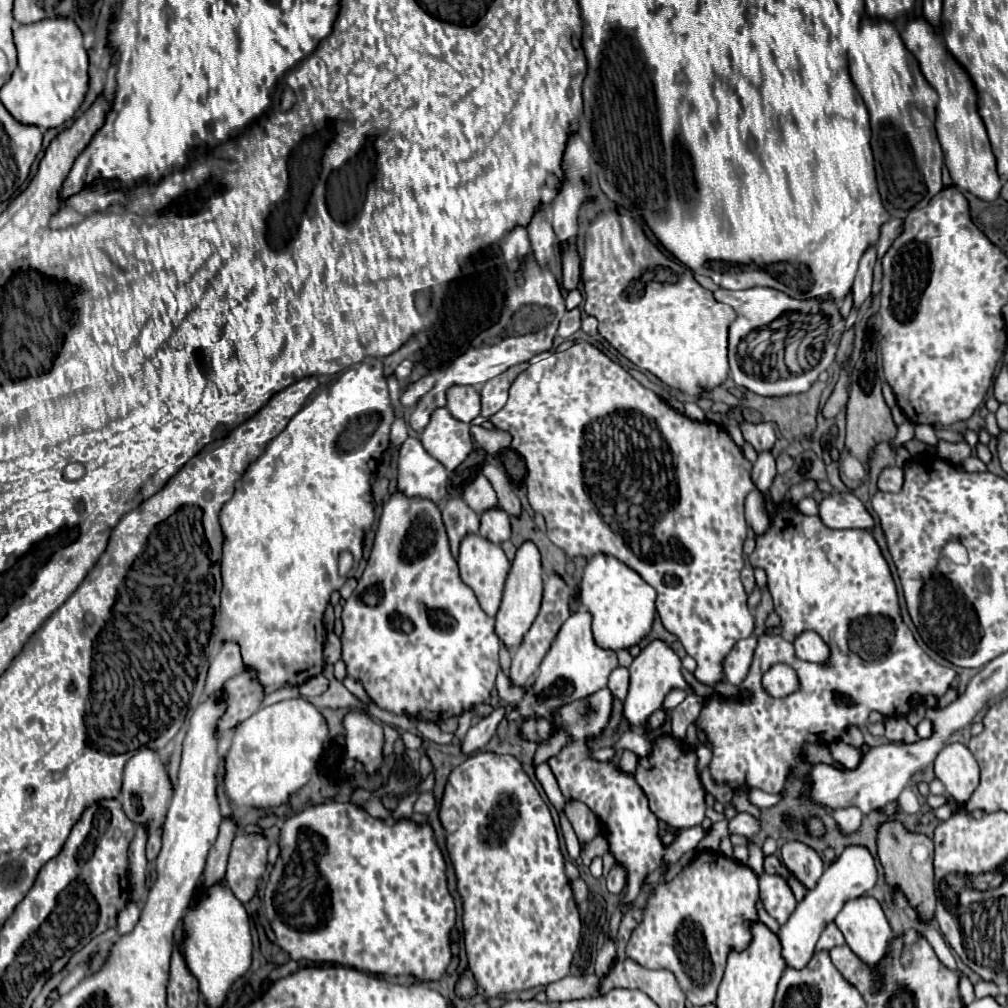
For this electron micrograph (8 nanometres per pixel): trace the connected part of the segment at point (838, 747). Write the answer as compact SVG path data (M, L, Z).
M835 741L835 743L831 743L829 749L831 749L831 755L835 757L835 761L843 763L847 769L855 769L860 762L861 755L869 751L867 745L859 751L859 749L855 749L855 747L851 747L851 745L845 745L843 741Z

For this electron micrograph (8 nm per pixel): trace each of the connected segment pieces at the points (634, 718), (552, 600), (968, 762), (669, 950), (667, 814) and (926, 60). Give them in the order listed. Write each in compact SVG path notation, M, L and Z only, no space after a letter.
M653 641L649 643L641 655L631 663L629 667L629 673L631 673L631 683L629 683L629 693L627 693L627 699L623 703L623 717L629 721L631 727L639 727L643 725L649 715L653 711L657 711L661 705L663 705L663 699L665 695L671 691L671 689L683 689L683 691L691 691L687 681L683 679L681 675L681 659L673 653L673 649L663 643L663 641Z
M551 573L545 581L545 591L543 591L543 603L541 603L541 611L535 619L535 623L531 625L531 629L527 631L527 635L523 637L523 643L513 651L513 661L511 661L511 669L509 669L509 679L513 685L517 687L523 687L527 685L527 681L535 675L541 659L545 657L545 653L549 651L553 639L557 637L561 625L569 619L569 587L565 585L565 581Z
M951 743L935 759L935 775L957 805L965 805L979 785L979 765L963 743Z
M701 851L687 867L679 871L679 875L675 875L671 881L659 883L651 891L651 897L645 905L643 921L637 925L627 943L627 955L647 969L669 969L677 977L691 1005L711 1005L715 1003L717 987L723 979L727 955L731 951L745 951L753 941L751 927L753 923L759 923L757 901L759 879L749 867L717 851Z
M665 735L655 741L653 755L643 757L637 763L635 779L649 801L649 809L657 819L673 829L691 829L701 825L705 819L705 791L695 773L695 761L695 751L691 751L685 743L675 743L669 735Z
M923 19L909 21L901 37L905 47L917 59L923 77L939 95L935 127L937 127L937 135L945 155L945 165L951 173L953 185L973 193L983 201L995 201L1001 191L1001 179L995 169L995 155L991 151L987 131L975 107L975 89L971 87L967 73L959 67L959 63L955 63L955 59L951 59L951 55L947 55L941 37L935 35L935 31L931 31L931 27L923 23Z

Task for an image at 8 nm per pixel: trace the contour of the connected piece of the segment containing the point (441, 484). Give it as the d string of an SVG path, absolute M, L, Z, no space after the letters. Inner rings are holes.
M409 437L399 451L397 489L405 495L423 495L439 503L445 495L445 483L445 467L423 449L419 439Z

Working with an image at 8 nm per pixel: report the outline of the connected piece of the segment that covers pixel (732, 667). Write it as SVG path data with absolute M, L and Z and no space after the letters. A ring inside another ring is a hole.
M747 637L747 639L741 639L729 651L729 655L723 661L725 681L729 681L733 685L739 685L745 679L745 675L749 671L749 665L751 665L751 659L753 659L755 645L757 645L757 637Z

